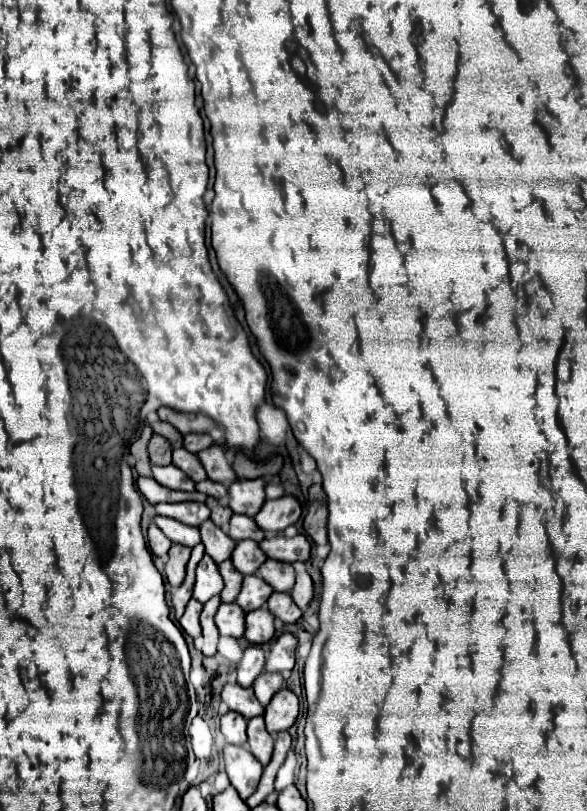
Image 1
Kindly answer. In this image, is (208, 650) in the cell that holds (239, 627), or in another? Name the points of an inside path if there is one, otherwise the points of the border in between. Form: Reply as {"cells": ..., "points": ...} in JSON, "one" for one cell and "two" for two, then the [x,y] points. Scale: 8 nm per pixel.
{"cells":"two","points":[[220,635],[219,629],[215,624],[214,617],[216,616],[219,606],[222,603]]}

